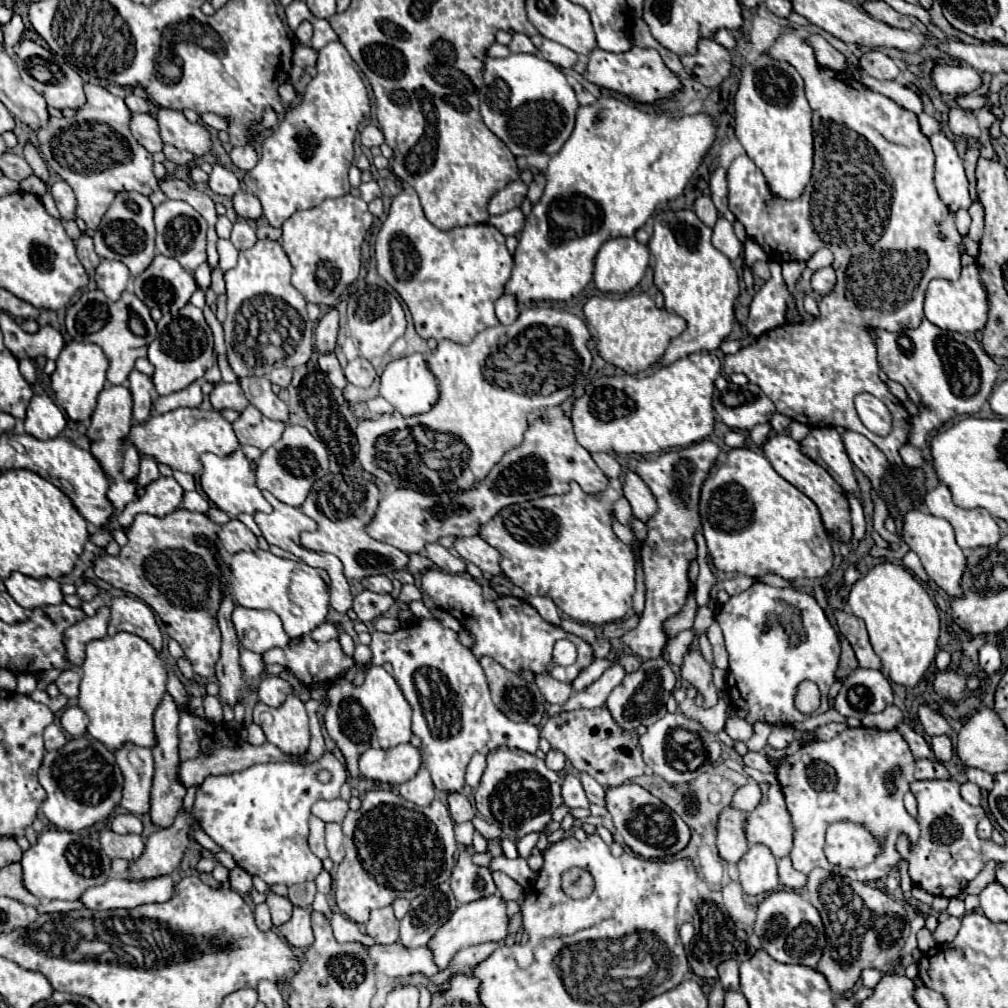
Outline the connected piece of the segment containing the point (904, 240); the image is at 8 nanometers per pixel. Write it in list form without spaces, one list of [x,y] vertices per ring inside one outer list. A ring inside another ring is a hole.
[[[784,33],[774,45],[772,49],[768,49],[768,53],[774,57],[774,59],[780,59],[780,61],[788,61],[792,63],[798,73],[802,75],[804,83],[806,83],[806,99],[814,111],[812,115],[812,127],[814,127],[814,169],[812,169],[812,181],[806,185],[804,193],[794,199],[794,201],[782,201],[782,199],[776,199],[768,193],[768,185],[763,173],[746,157],[746,155],[740,155],[732,161],[730,169],[728,169],[728,207],[730,211],[736,215],[736,219],[746,227],[746,233],[752,241],[756,241],[770,259],[774,261],[786,262],[786,261],[808,261],[810,255],[816,253],[816,249],[822,249],[822,247],[828,247],[832,253],[834,253],[834,271],[836,271],[836,285],[832,289],[832,293],[826,293],[822,295],[822,299],[818,301],[818,307],[820,307],[820,315],[814,317],[812,323],[796,323],[796,325],[782,325],[782,327],[776,327],[768,333],[764,333],[762,337],[758,337],[758,341],[752,345],[752,347],[744,347],[740,349],[736,355],[726,355],[726,361],[724,361],[724,371],[726,375],[732,375],[732,373],[744,373],[750,383],[758,385],[776,405],[776,411],[782,413],[782,415],[788,415],[808,427],[844,427],[844,429],[850,429],[850,431],[856,431],[860,433],[860,421],[866,425],[866,427],[877,435],[882,437],[868,437],[888,459],[890,467],[892,467],[892,475],[896,479],[902,479],[904,481],[904,493],[912,497],[912,505],[914,507],[920,507],[922,505],[922,485],[926,483],[926,477],[924,477],[924,471],[922,469],[914,469],[914,467],[906,467],[902,457],[900,457],[900,447],[908,443],[908,431],[910,431],[910,415],[906,413],[906,409],[902,407],[902,403],[888,391],[886,383],[878,377],[880,369],[878,369],[877,362],[877,348],[870,337],[870,331],[872,329],[886,329],[886,331],[902,331],[902,329],[916,329],[924,317],[924,311],[922,311],[922,303],[924,303],[924,291],[926,291],[926,285],[936,279],[936,277],[942,277],[942,279],[948,279],[948,281],[956,281],[958,279],[958,273],[960,273],[960,253],[958,253],[958,243],[960,243],[960,235],[956,231],[956,225],[954,225],[954,219],[952,219],[952,213],[948,211],[948,207],[940,201],[936,189],[934,189],[934,153],[932,153],[932,145],[928,141],[928,137],[920,131],[920,123],[918,123],[918,117],[912,113],[912,111],[906,111],[902,107],[898,107],[894,101],[890,101],[888,97],[880,95],[880,93],[874,93],[874,91],[868,91],[866,87],[862,87],[858,81],[854,81],[854,77],[850,77],[848,73],[838,73],[838,71],[832,71],[832,69],[818,69],[816,65],[816,59],[814,59],[814,51],[812,47],[808,47],[800,37],[792,35],[792,33]],[[938,231],[944,231],[946,235],[946,241],[942,241],[938,237]]]

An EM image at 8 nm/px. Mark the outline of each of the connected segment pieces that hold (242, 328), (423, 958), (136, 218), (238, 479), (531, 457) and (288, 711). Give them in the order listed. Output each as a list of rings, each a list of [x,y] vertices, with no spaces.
[[[262,239],[252,249],[240,251],[238,265],[224,273],[228,315],[222,323],[226,359],[238,377],[268,375],[274,365],[300,367],[312,355],[314,321],[306,313],[306,299],[290,283],[292,265],[280,241]]]
[[[402,943],[374,945],[370,947],[370,957],[374,959],[376,969],[392,979],[406,979],[414,973],[432,977],[440,971],[438,965],[434,965],[434,955],[428,947],[406,949]]]
[[[118,193],[114,201],[110,203],[110,209],[102,217],[102,223],[96,229],[94,235],[94,245],[98,257],[104,259],[114,259],[122,261],[132,277],[138,277],[144,273],[144,269],[154,261],[156,257],[156,247],[154,247],[154,221],[152,221],[152,203],[146,195],[142,193]]]
[[[240,449],[228,457],[216,457],[214,453],[204,453],[202,465],[204,465],[204,471],[200,475],[200,485],[208,495],[208,499],[226,515],[238,517],[240,513],[254,515],[256,511],[262,511],[262,513],[272,511],[272,505],[262,497],[260,489],[254,485],[254,461],[248,461]]]
[[[548,407],[536,423],[524,433],[524,441],[510,449],[498,465],[472,491],[424,495],[412,489],[394,489],[382,497],[366,533],[376,541],[394,545],[406,555],[422,553],[422,547],[436,543],[440,537],[474,537],[480,525],[490,521],[500,509],[512,503],[532,501],[544,495],[564,495],[570,483],[576,481],[584,493],[598,497],[608,487],[608,477],[598,469],[592,455],[578,445],[572,429],[572,419],[562,407]]]
[[[290,693],[280,707],[257,703],[253,710],[253,722],[264,729],[266,739],[284,753],[298,755],[308,749],[308,713],[296,693]]]

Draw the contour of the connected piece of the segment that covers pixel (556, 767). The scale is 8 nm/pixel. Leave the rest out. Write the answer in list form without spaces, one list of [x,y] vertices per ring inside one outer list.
[[[550,749],[550,751],[546,753],[546,765],[548,765],[552,771],[560,771],[560,769],[564,767],[564,761],[566,761],[566,757],[564,757],[564,753],[560,753],[560,751]]]

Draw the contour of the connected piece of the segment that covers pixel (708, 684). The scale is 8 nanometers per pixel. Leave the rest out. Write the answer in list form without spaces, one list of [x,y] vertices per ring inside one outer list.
[[[694,645],[688,649],[684,655],[684,661],[680,665],[682,679],[694,685],[702,697],[704,697],[704,707],[712,707],[718,699],[718,691],[712,683],[712,665],[704,659],[702,651],[698,651]]]

